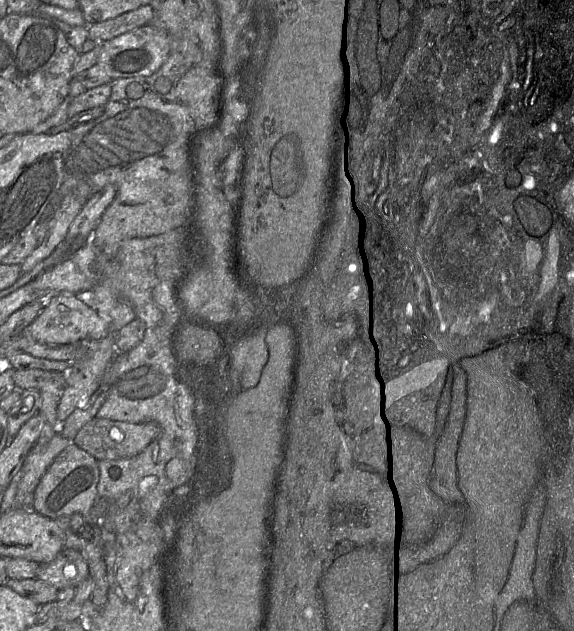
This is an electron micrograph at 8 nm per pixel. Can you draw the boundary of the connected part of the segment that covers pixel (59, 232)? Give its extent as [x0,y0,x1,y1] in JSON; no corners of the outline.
[20,195,87,273]

